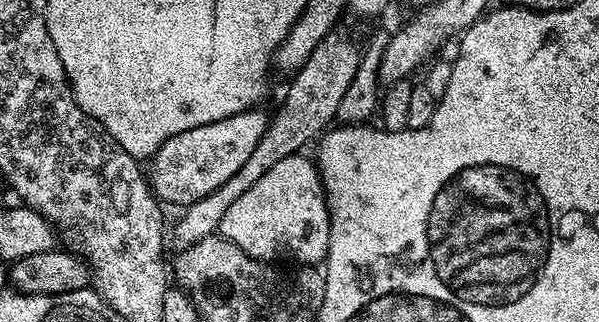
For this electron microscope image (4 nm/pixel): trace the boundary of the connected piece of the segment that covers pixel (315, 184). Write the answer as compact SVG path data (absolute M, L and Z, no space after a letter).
M303 155L286 157L281 163L273 163L225 215L221 215L218 232L231 241L241 251L245 251L255 261L264 263L294 263L299 267L315 267L326 262L329 251L329 231L331 230L331 211L323 192L323 182L319 180L319 170L314 160L306 161Z

